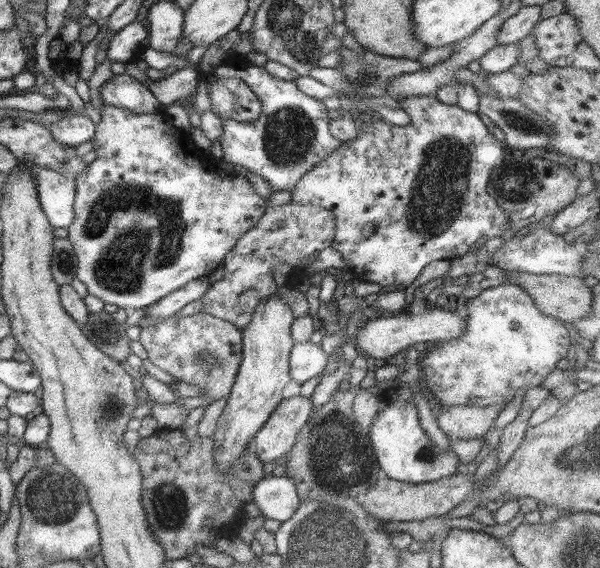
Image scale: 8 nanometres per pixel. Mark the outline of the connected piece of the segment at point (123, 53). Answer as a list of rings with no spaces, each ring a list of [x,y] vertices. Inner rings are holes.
[[[133,21],[116,31],[107,42],[106,56],[110,62],[130,63],[143,51],[148,51],[148,31],[145,23]]]

